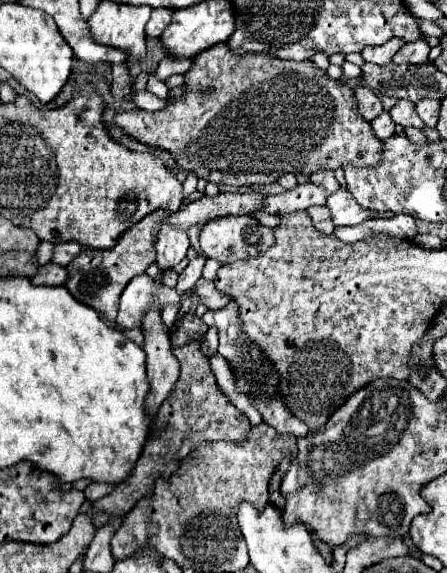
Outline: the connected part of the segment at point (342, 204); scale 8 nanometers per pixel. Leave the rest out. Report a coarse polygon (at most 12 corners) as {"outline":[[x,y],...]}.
{"outline":[[340,187],[330,195],[330,209],[336,227],[358,225],[372,217],[350,199]]}

